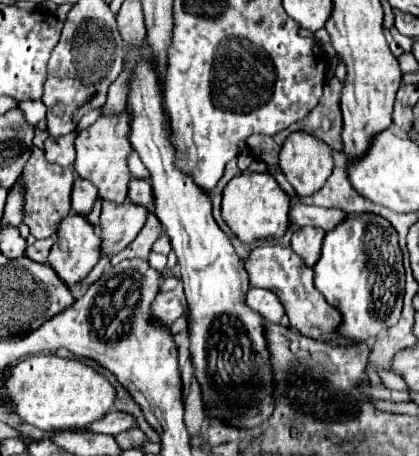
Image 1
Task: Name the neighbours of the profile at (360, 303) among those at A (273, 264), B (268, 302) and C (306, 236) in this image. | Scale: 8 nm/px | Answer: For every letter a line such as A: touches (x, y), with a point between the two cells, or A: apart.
A: touches (326, 299)
B: apart
C: touches (320, 250)

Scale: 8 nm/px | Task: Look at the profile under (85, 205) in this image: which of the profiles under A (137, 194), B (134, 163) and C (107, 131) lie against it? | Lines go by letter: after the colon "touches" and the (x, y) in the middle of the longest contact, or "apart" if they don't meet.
A: apart
B: apart
C: touches (92, 184)

